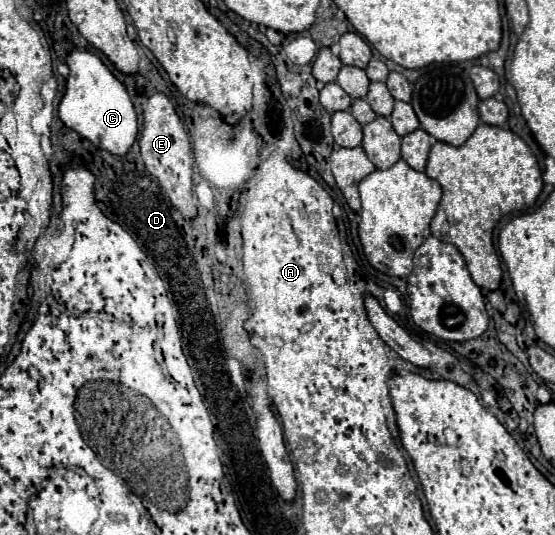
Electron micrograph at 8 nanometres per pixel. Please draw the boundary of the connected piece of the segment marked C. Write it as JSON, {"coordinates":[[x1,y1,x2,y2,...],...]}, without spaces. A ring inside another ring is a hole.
{"coordinates":[[83,49,73,51,67,57,67,63,71,67,71,75,67,79,67,93,57,109,59,119,67,129,91,141,95,147,123,157,139,135,137,115,127,89,123,87,123,83,117,81,117,77,95,53]]}

